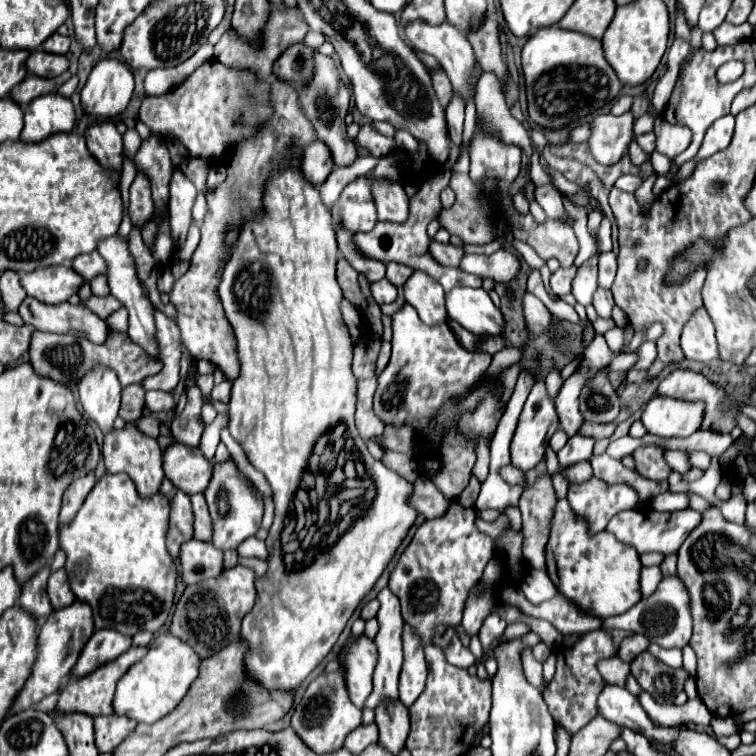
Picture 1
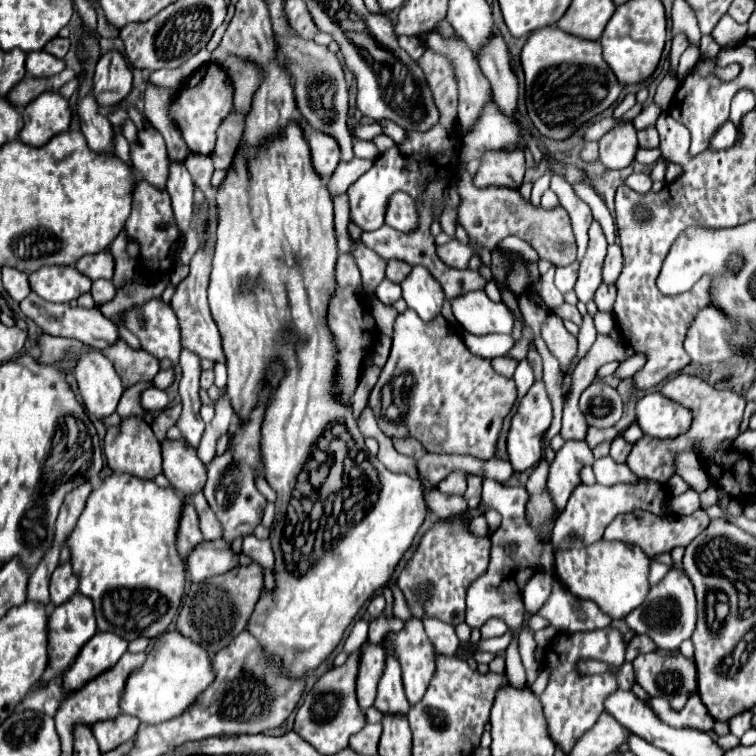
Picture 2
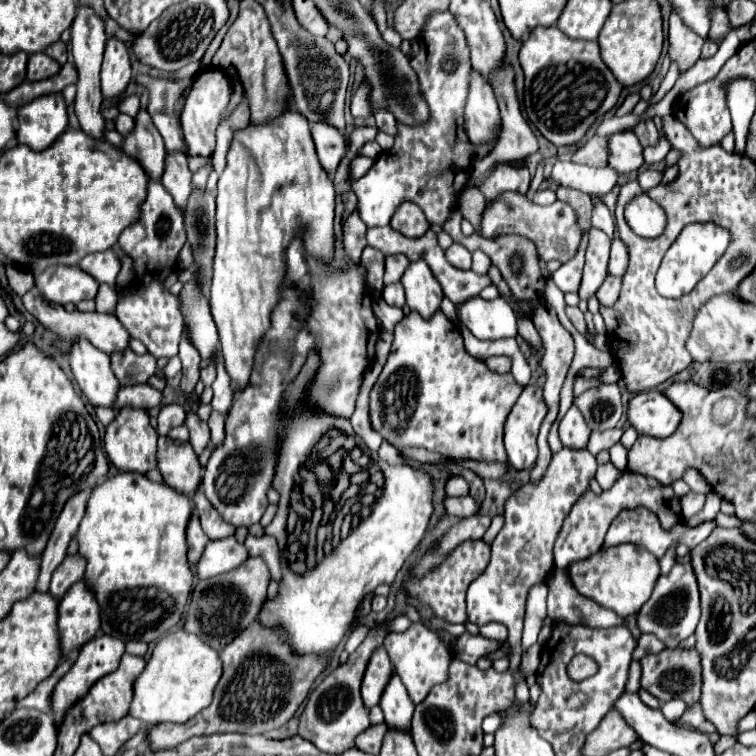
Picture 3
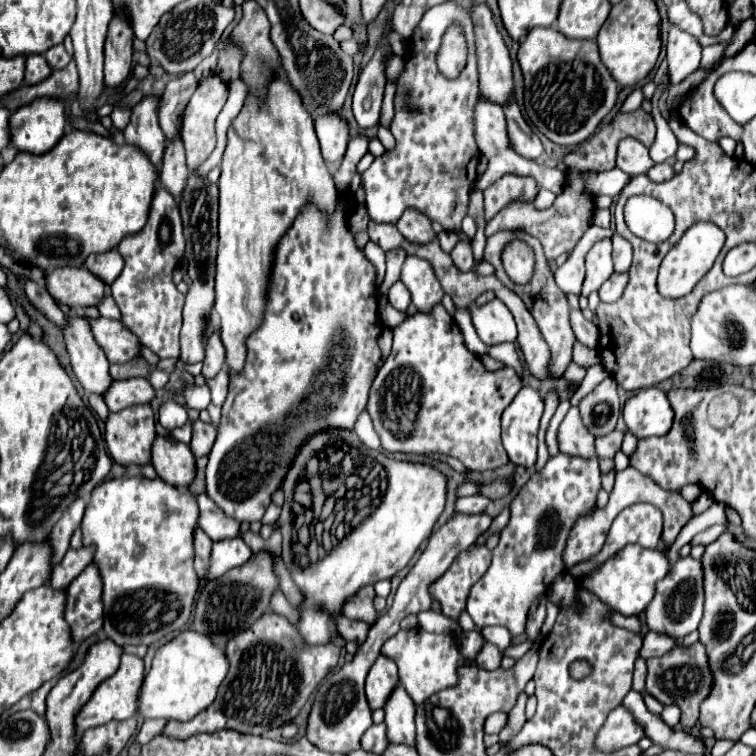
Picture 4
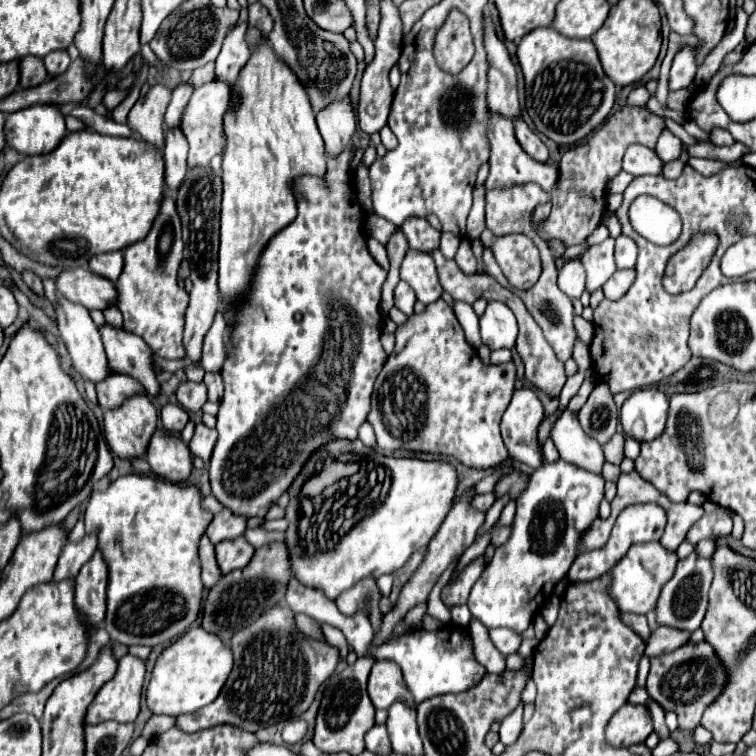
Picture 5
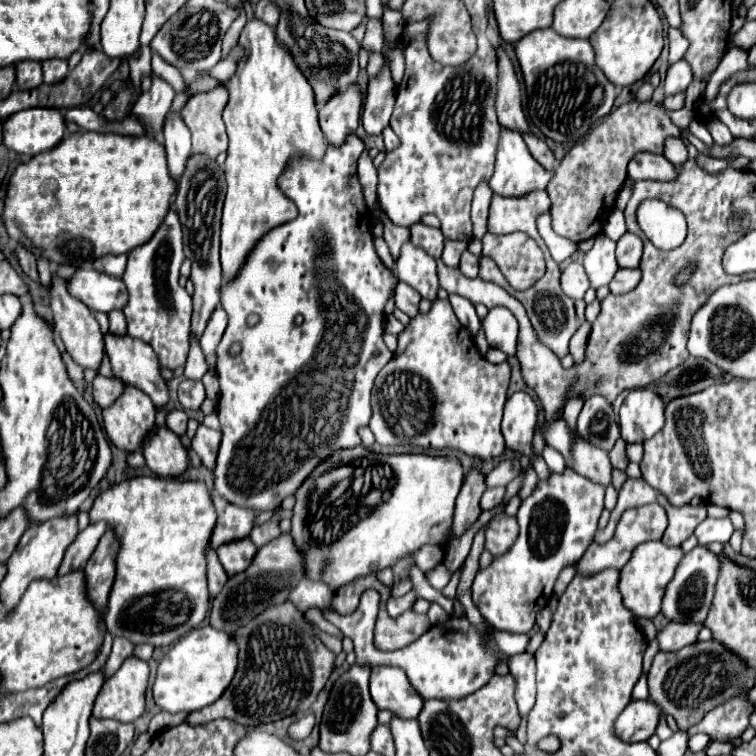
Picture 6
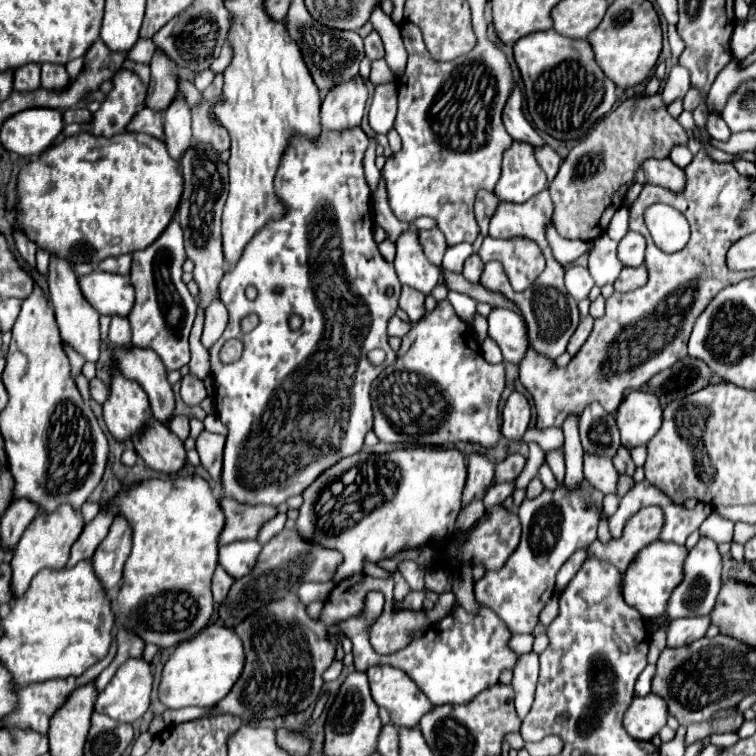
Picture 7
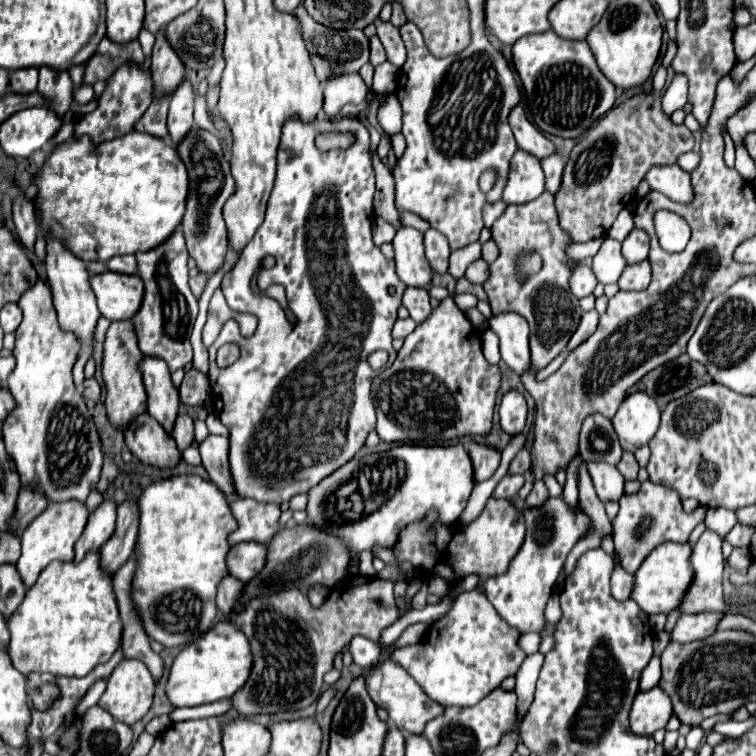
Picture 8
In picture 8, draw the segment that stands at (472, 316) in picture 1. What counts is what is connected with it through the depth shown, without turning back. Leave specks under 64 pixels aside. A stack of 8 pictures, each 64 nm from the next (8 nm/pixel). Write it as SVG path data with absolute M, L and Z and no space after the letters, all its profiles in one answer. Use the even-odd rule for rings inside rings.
M500 314L490 318L490 328L500 338L502 360L522 376L530 368L530 348L528 348L528 322L518 314Z

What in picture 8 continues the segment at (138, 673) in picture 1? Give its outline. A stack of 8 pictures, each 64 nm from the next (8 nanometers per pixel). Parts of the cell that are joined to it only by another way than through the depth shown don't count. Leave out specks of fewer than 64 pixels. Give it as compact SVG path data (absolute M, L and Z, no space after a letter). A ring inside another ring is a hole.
M230 620L218 622L200 640L188 644L174 660L166 694L174 706L198 706L234 696L248 682L252 670L252 650L244 632Z

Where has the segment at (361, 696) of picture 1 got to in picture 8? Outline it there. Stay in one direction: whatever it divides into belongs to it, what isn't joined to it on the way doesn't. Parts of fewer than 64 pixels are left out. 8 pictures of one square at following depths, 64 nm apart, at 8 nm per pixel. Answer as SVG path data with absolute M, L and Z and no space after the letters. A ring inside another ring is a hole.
M394 660L370 668L364 680L366 680L366 690L374 700L374 704L384 708L390 716L390 724L400 728L404 734L418 734L418 736L424 734L424 724L428 724L428 720L434 720L434 716L440 716L440 712L444 710L444 706L430 700L428 694L422 692L420 684Z

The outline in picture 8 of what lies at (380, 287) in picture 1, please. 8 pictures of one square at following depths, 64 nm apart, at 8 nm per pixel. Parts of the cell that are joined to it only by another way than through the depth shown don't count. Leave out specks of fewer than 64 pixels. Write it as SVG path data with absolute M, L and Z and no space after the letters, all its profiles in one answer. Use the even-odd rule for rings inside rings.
M406 288L402 304L408 308L410 318L412 318L416 324L422 324L422 322L432 314L430 294L428 294L426 288Z

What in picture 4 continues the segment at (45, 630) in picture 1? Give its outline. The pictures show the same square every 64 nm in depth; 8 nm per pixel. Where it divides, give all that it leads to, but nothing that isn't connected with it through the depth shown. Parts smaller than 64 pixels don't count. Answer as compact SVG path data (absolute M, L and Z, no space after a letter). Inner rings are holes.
M88 564L84 572L68 586L66 622L70 624L72 638L76 642L82 642L94 632L102 630L104 604L100 596L100 572L96 564Z

